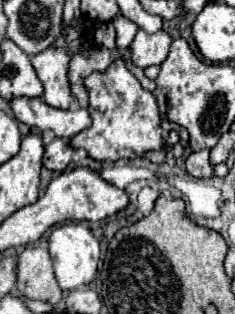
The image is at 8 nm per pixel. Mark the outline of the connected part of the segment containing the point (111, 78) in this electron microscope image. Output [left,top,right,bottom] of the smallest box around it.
[70,59,168,161]

